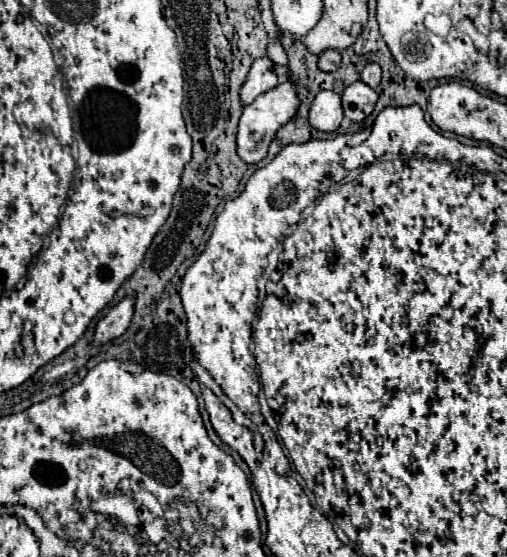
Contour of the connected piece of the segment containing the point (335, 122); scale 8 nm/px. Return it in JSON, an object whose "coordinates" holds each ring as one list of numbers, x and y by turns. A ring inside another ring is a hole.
{"coordinates":[[322,91,314,97,308,123,318,131,336,131,342,123,342,101,334,91]]}

